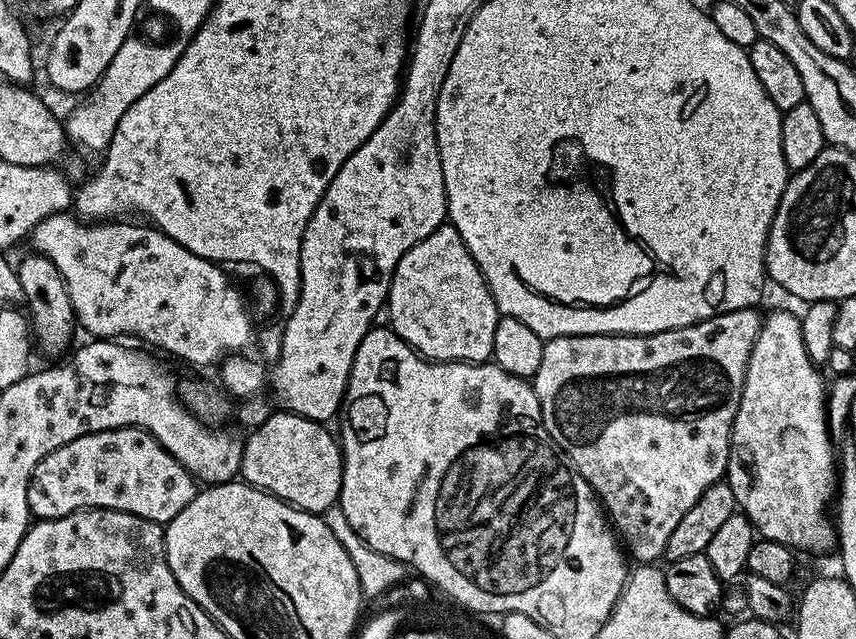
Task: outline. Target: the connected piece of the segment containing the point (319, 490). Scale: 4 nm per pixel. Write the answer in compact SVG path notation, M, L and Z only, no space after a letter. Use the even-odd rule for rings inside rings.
M273 411L267 420L261 422L260 427L247 433L248 441L246 439L243 441L240 454L240 476L243 483L260 488L271 496L277 496L303 512L322 514L327 508L333 507L340 498L344 457L337 437L333 433L331 436L324 428L327 427L323 423L307 420L305 416L298 416L295 412Z

